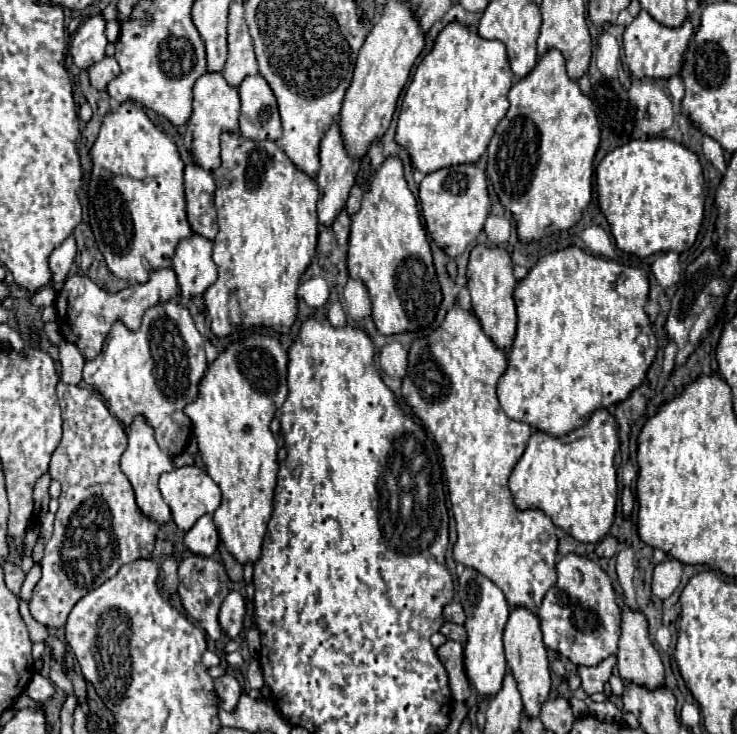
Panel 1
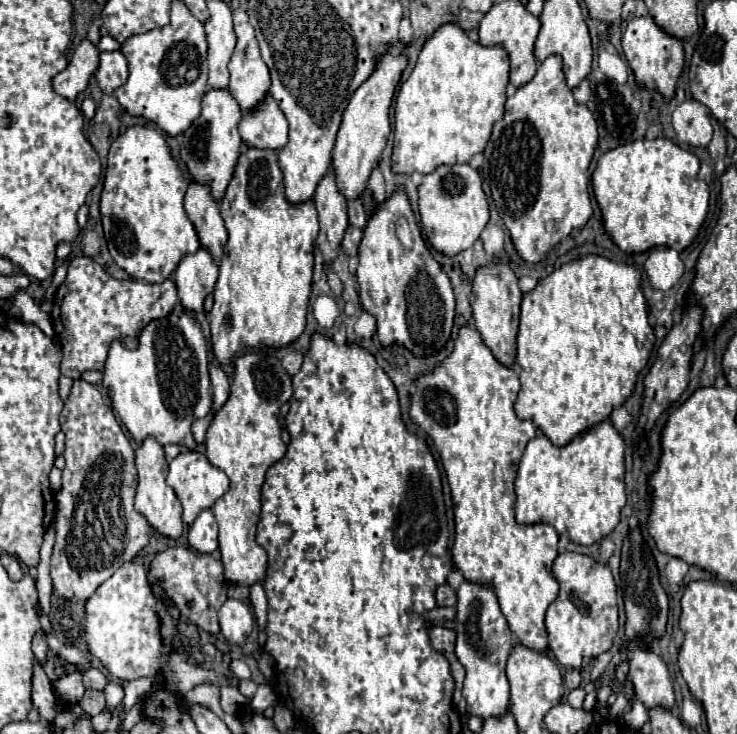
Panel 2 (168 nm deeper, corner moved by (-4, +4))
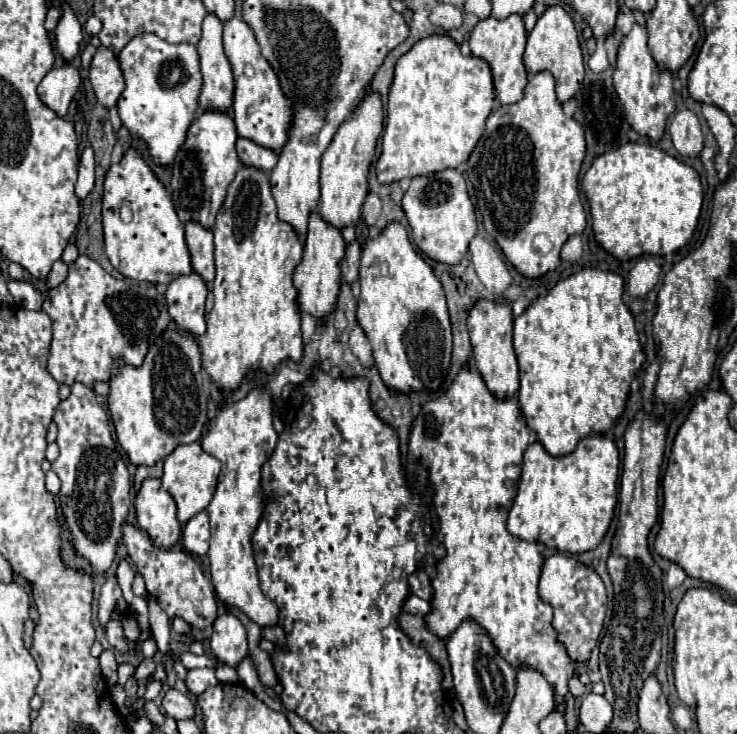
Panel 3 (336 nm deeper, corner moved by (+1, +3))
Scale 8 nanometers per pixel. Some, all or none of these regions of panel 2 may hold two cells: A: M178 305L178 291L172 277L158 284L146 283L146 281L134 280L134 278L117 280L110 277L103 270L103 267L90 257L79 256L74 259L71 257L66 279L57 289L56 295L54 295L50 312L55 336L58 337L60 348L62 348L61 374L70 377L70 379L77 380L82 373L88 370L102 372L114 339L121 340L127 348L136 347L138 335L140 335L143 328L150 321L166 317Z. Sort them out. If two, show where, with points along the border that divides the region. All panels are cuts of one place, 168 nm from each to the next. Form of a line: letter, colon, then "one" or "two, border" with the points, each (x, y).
A: one

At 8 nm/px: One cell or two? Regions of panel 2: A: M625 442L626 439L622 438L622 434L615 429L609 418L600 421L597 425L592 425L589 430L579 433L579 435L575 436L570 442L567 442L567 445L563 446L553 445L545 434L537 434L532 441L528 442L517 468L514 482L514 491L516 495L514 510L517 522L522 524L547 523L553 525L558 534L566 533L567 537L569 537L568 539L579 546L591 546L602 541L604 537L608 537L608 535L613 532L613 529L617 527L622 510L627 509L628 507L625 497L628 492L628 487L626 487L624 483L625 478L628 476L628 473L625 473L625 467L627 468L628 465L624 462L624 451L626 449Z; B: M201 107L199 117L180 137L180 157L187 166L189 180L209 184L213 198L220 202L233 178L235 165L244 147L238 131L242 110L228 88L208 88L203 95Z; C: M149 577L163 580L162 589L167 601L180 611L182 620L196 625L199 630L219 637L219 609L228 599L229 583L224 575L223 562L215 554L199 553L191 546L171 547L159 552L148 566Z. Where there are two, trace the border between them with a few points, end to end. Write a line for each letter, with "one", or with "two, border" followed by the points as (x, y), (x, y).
A: one
B: one
C: one

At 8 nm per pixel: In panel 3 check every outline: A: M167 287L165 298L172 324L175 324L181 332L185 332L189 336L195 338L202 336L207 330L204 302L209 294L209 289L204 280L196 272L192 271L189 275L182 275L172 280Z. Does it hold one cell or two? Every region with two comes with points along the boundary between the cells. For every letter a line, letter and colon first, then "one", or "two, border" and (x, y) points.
A: one

